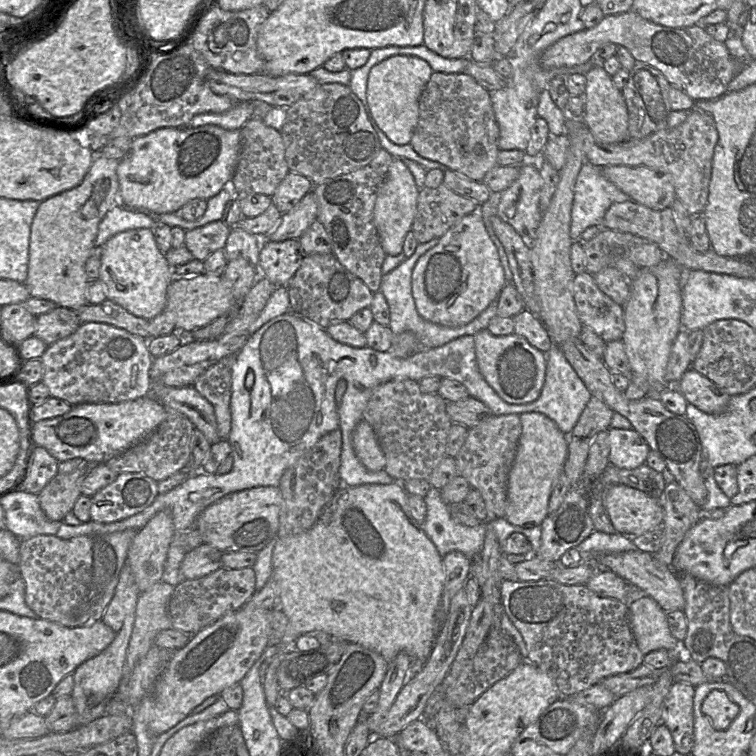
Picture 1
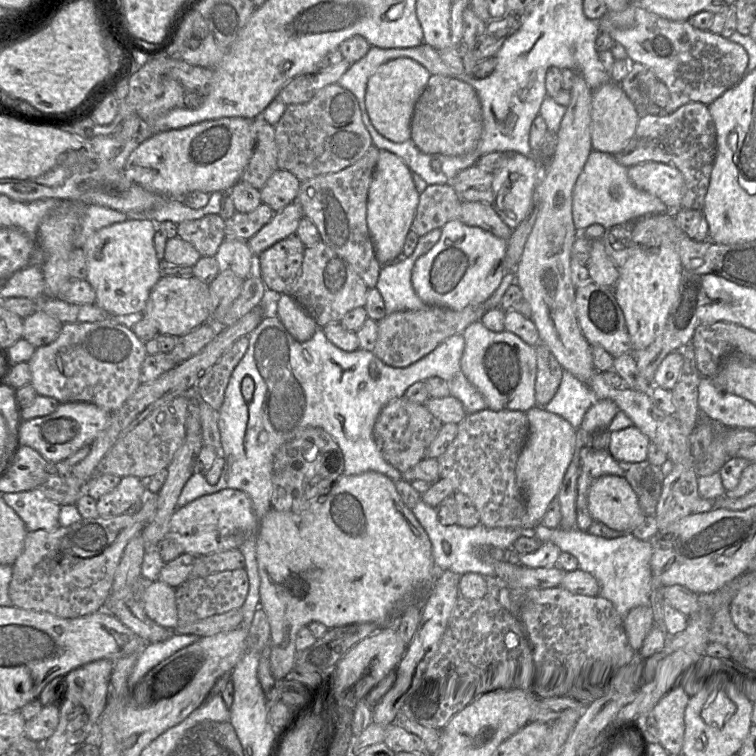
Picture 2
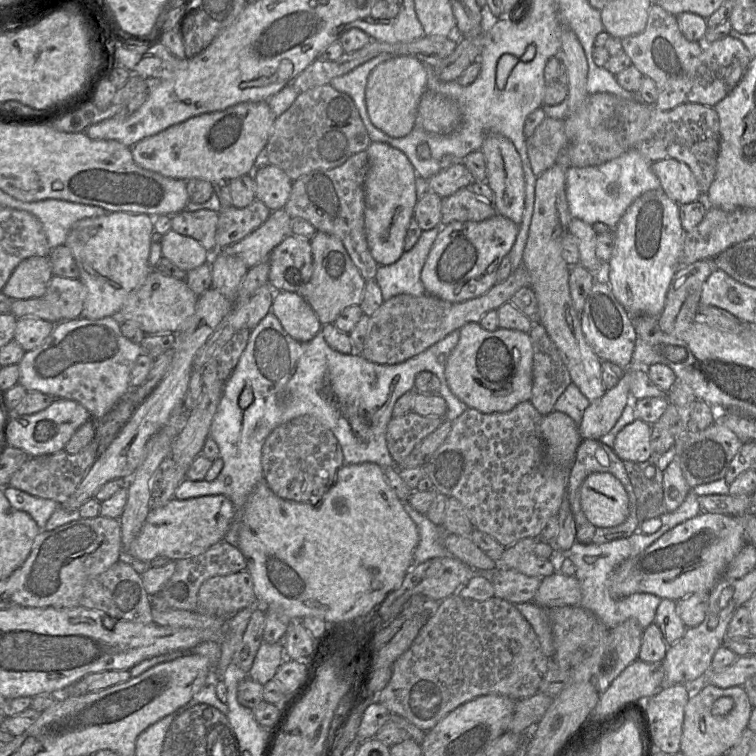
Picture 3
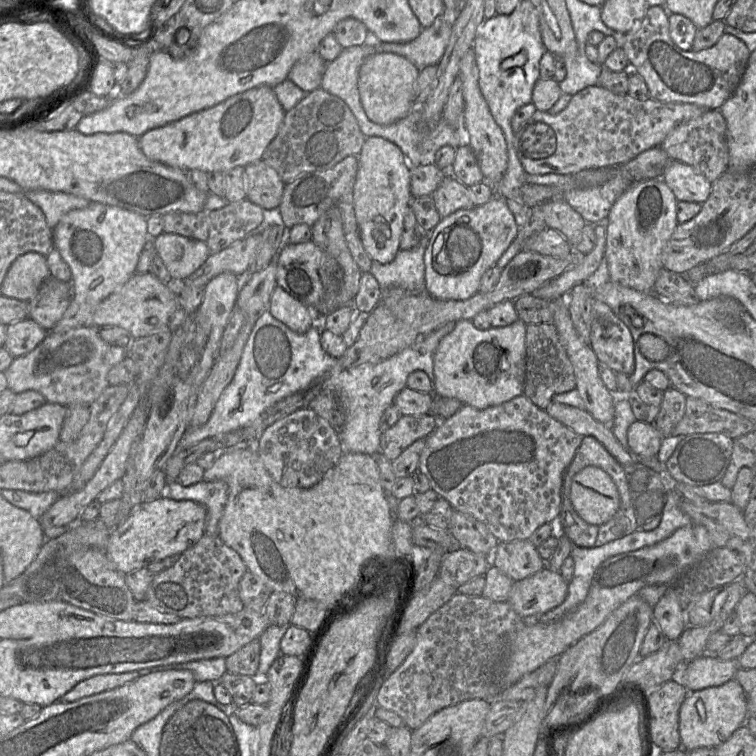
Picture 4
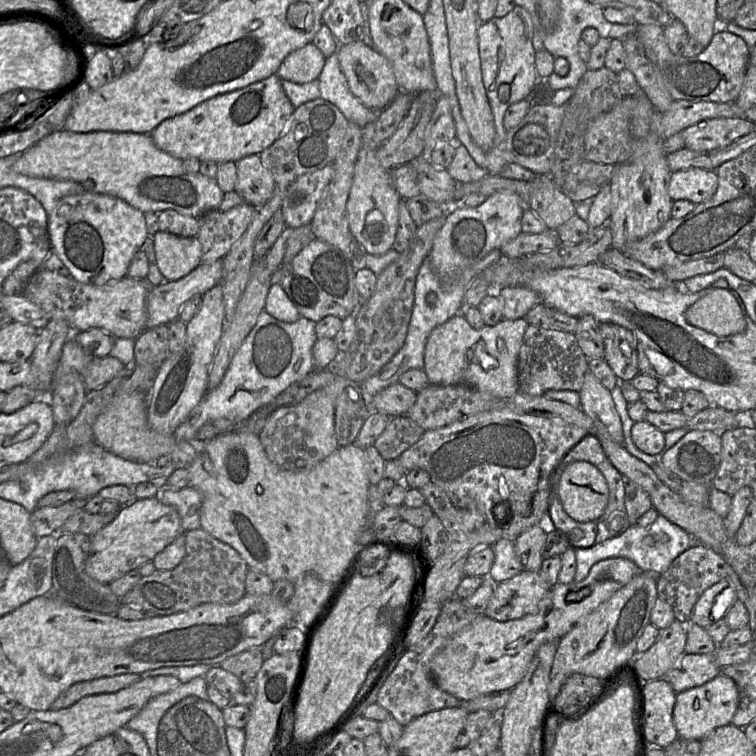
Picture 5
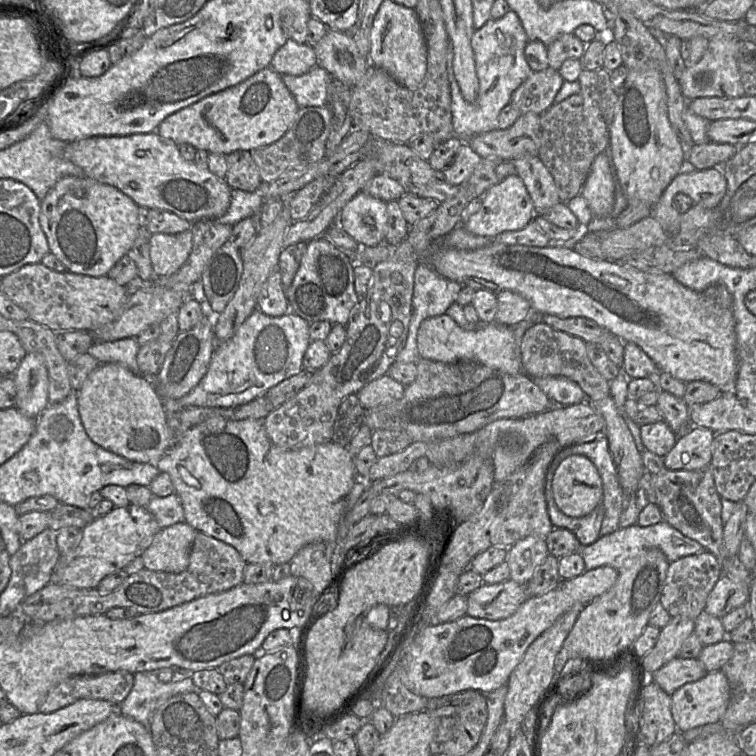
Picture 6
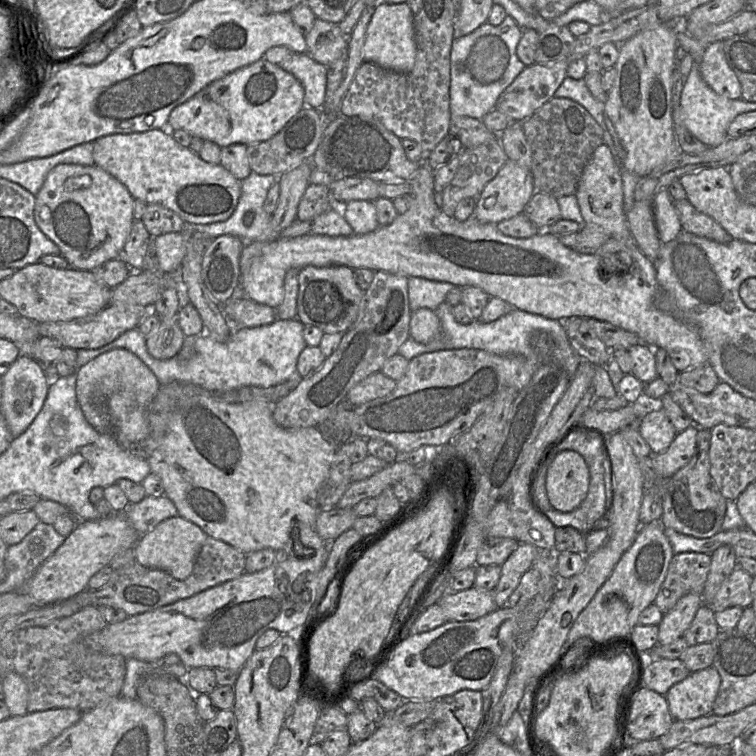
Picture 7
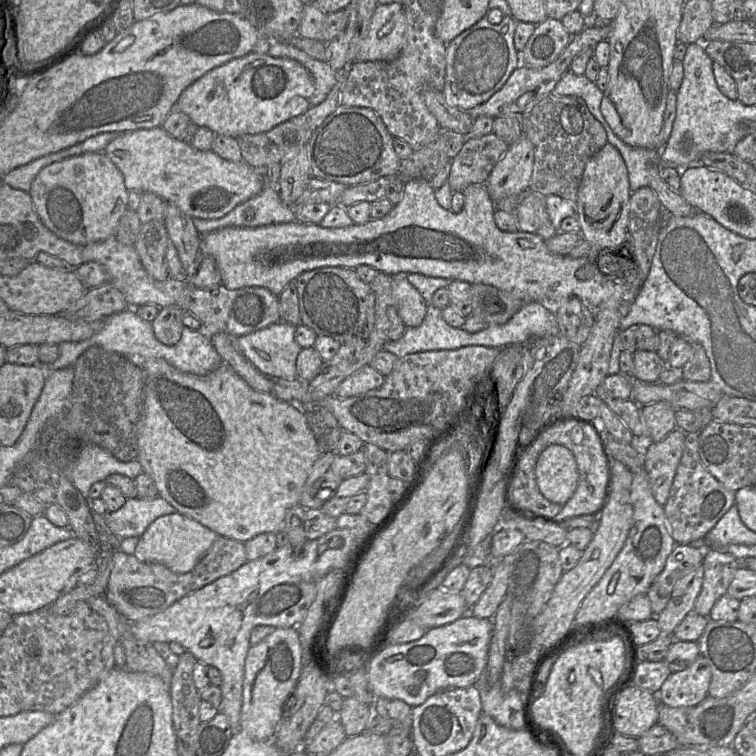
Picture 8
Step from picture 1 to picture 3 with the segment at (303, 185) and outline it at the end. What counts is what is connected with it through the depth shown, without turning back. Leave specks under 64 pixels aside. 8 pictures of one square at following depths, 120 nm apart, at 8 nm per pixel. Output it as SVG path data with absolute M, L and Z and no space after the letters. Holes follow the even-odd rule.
M271 164L257 167L252 175L256 184L256 199L263 202L271 212L284 208L292 190L293 181L291 178L281 168Z

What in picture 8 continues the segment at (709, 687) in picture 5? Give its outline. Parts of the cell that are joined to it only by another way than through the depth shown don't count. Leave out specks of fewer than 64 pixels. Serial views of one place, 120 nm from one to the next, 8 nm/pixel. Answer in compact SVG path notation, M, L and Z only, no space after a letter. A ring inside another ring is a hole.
M699 656L688 668L673 672L658 691L658 701L672 708L692 707L708 696L711 670Z

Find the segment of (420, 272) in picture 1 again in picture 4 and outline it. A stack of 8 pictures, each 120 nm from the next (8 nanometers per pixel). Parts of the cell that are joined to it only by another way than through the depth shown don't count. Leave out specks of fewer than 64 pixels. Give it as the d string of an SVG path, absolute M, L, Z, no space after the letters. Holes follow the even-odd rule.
M494 195L486 204L441 218L429 233L424 253L425 291L440 300L466 300L479 291L483 274L493 267L518 234L506 199Z

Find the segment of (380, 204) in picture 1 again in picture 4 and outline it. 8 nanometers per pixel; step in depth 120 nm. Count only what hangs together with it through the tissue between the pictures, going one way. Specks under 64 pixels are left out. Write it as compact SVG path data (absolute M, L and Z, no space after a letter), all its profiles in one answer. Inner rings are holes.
M378 136L366 137L358 160L353 202L360 238L372 260L388 264L400 250L405 213L413 200L411 166L396 144Z

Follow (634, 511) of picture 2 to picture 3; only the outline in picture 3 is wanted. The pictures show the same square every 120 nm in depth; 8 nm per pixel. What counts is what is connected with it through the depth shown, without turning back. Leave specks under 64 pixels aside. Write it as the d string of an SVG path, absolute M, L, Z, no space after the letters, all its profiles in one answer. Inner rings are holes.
M594 472L580 487L580 504L595 527L613 527L629 514L629 499L622 483L609 472Z

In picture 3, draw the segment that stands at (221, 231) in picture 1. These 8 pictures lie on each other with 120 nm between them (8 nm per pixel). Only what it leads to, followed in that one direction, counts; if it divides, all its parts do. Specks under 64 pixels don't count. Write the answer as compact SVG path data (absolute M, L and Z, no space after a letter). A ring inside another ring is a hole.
M202 209L193 212L181 211L171 216L171 230L197 240L208 252L218 251L215 234L219 213Z

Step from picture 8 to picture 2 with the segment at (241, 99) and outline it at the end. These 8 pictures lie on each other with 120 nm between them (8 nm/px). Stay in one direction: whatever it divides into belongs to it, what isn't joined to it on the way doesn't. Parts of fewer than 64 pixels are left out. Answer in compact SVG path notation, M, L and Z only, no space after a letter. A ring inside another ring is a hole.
M224 117L157 133L131 152L123 173L131 182L168 199L181 199L193 191L231 190L241 181L256 145L253 120Z

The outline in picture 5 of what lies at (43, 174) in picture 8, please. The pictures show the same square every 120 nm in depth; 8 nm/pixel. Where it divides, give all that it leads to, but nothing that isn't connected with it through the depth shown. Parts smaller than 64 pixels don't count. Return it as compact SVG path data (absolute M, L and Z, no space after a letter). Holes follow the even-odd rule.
M85 191L79 195L63 197L48 215L48 234L51 252L55 253L76 281L94 286L123 279L135 254L149 236L144 213L122 199Z

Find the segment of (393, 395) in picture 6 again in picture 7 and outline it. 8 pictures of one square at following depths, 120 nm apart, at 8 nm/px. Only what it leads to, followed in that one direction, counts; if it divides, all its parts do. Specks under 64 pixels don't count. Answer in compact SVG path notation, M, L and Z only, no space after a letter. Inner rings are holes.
M381 371L374 372L353 386L349 390L346 400L352 405L358 406L387 396L396 388L396 385L397 381L384 375Z

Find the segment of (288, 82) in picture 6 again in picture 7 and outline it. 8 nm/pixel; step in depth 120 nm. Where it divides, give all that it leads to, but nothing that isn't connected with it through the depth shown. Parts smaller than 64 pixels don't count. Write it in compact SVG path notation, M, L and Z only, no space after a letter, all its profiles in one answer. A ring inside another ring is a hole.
M293 54L278 66L293 75L305 90L306 107L321 109L325 102L328 68L316 62L310 55Z

